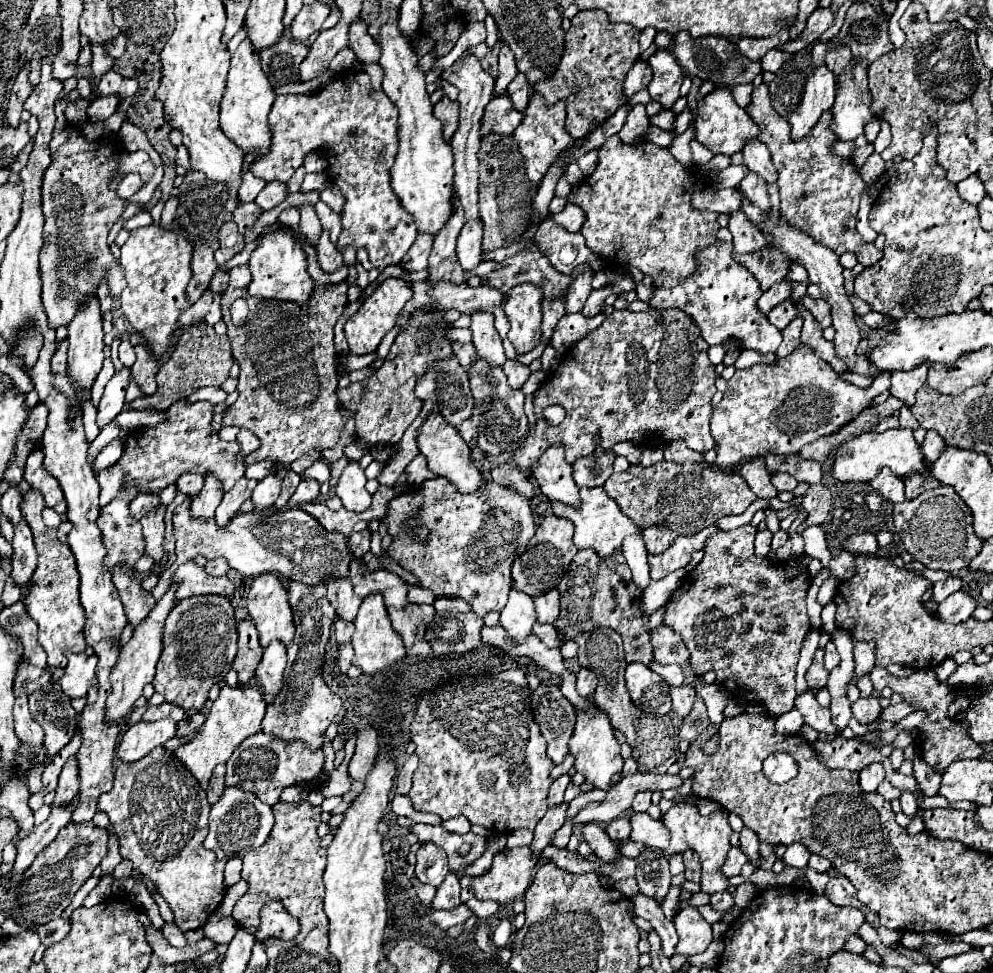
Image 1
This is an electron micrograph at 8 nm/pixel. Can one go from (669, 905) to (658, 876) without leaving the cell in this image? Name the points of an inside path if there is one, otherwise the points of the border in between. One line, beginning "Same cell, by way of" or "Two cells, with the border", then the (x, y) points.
Two cells, with the border (659, 902), (662, 902), (665, 899), (665, 896), (668, 894), (671, 885)

